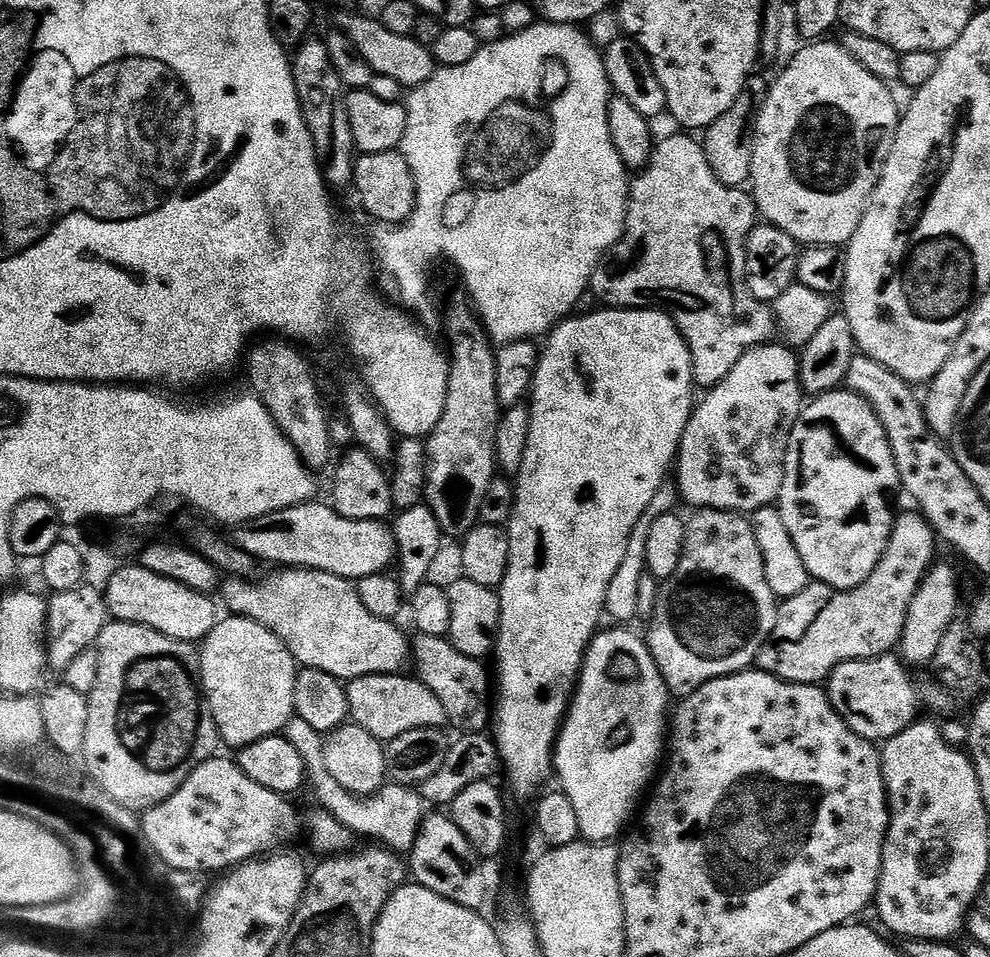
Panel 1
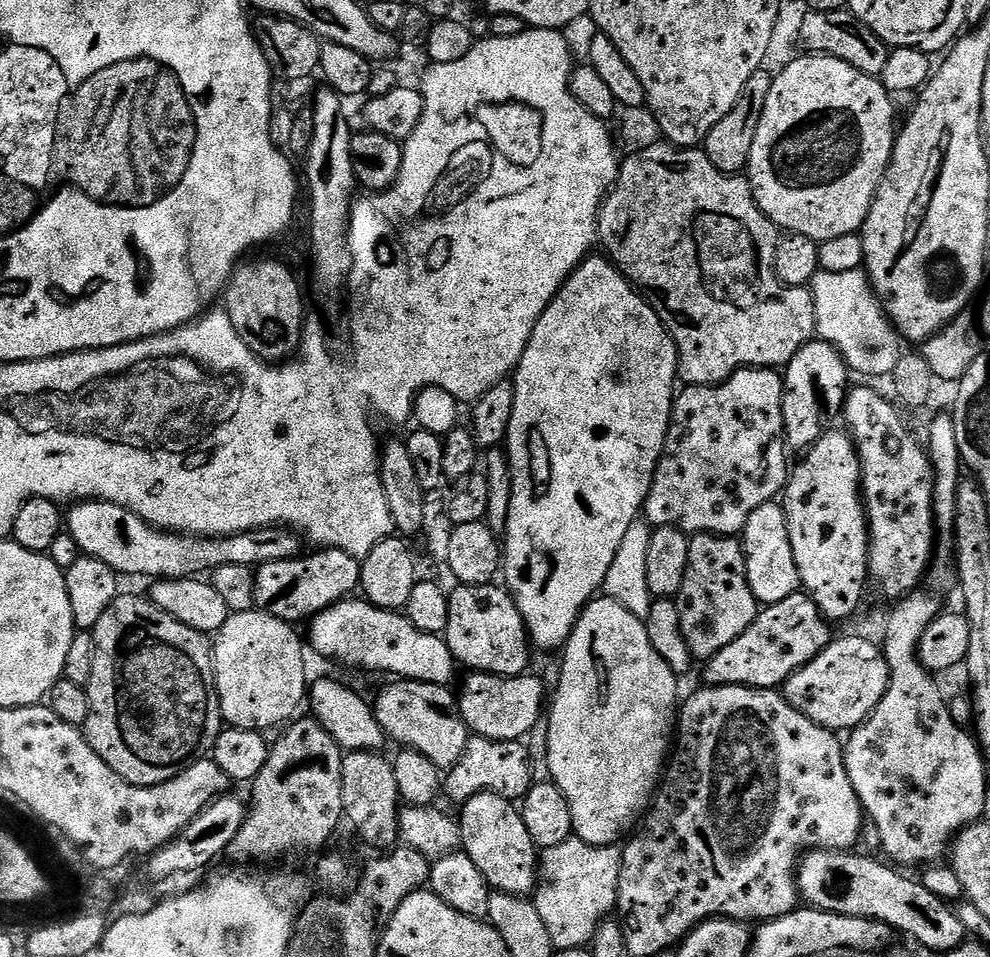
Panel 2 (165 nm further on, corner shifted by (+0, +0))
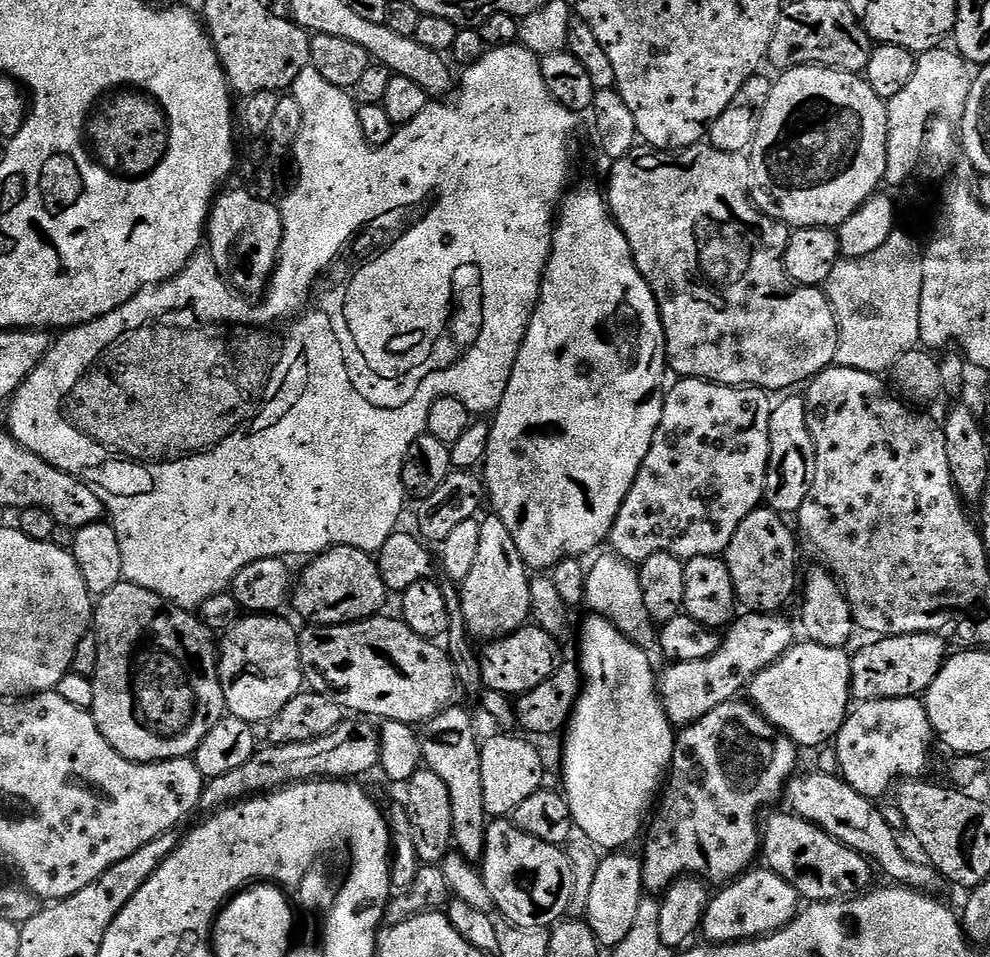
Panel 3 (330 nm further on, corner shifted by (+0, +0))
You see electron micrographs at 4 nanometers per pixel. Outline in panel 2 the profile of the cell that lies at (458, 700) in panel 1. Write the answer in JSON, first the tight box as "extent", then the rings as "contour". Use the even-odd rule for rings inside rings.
{"extent":[458,672,546,741],"contour":[[[489,672],[467,673],[460,692],[458,688],[458,703],[460,713],[466,722],[469,733],[472,736],[481,736],[487,740],[518,740],[523,741],[536,728],[536,723],[541,723],[546,712],[546,685],[539,675],[525,674],[523,676],[491,676]]]}

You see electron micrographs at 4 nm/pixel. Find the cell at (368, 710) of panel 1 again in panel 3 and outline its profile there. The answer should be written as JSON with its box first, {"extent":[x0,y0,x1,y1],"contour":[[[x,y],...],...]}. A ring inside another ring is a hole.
{"extent":[420,707,490,862],"contour":[[[456,707],[442,709],[427,725],[428,737],[423,737],[420,754],[423,767],[434,770],[434,774],[446,782],[446,790],[450,790],[450,806],[454,806],[452,843],[455,851],[471,862],[480,862],[484,858],[486,830],[490,823],[486,802],[482,802],[481,741],[476,740],[476,724],[471,714]]]}

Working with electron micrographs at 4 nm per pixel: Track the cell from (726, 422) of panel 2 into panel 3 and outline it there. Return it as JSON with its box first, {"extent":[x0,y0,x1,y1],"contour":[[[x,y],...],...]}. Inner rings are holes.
{"extent":[607,378,774,566],"contour":[[[680,378],[677,384],[667,389],[662,410],[662,422],[654,434],[654,442],[650,446],[650,454],[646,454],[646,462],[642,462],[642,470],[638,470],[638,478],[634,478],[634,486],[630,486],[630,494],[626,494],[626,502],[618,510],[618,518],[608,535],[607,543],[612,544],[611,551],[628,561],[633,566],[639,566],[650,554],[669,552],[679,560],[690,561],[699,556],[720,556],[730,546],[730,538],[734,538],[734,530],[750,515],[755,508],[761,507],[765,499],[764,487],[767,482],[768,459],[770,458],[770,418],[774,407],[769,393],[763,388],[731,388],[725,384],[709,384],[706,380]]]}

